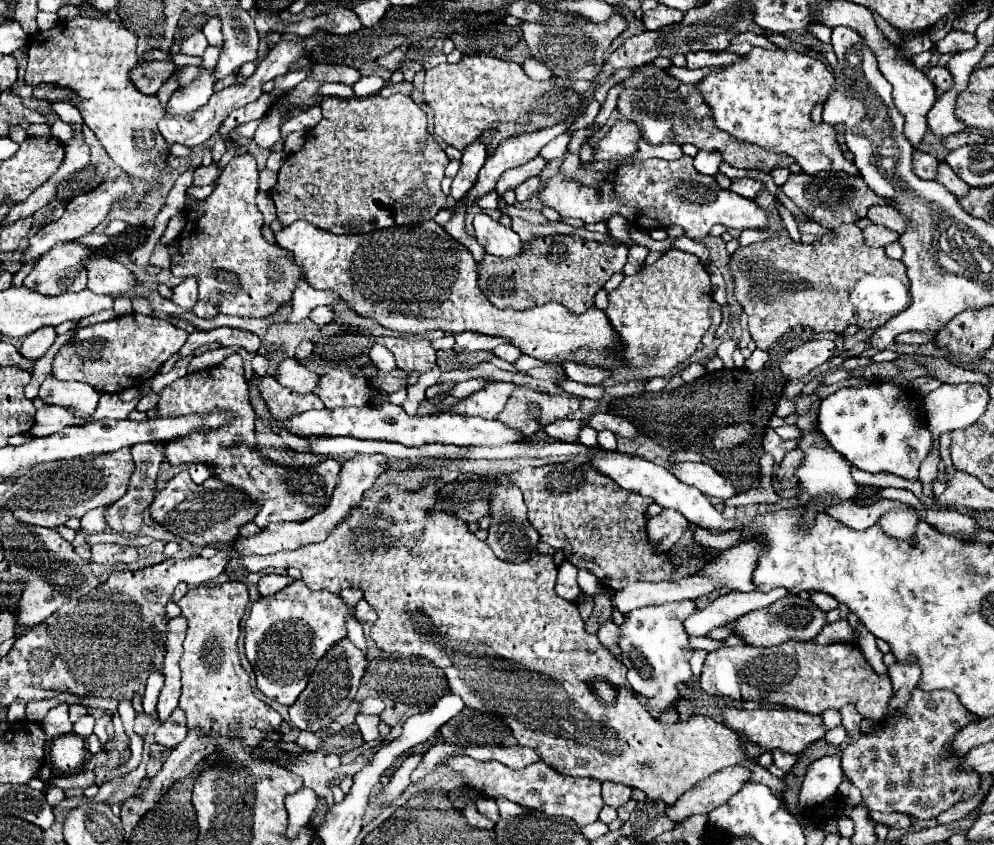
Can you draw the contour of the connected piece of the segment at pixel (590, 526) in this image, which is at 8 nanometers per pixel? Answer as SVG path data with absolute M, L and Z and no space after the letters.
M558 463L546 467L526 467L512 473L514 483L522 489L524 501L528 507L530 525L540 533L540 541L564 553L564 559L578 569L590 571L596 579L608 589L624 589L630 583L638 581L670 581L676 575L674 565L668 561L664 553L654 553L654 547L648 543L644 531L644 513L652 503L650 497L642 497L638 493L628 493L610 477L604 477L600 471L592 469L588 463Z

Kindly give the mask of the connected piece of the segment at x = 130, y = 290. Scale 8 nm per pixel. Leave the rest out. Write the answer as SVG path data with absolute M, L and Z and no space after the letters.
M92 251L84 267L88 269L88 289L94 293L104 293L112 297L132 297L134 295L134 275L120 263Z

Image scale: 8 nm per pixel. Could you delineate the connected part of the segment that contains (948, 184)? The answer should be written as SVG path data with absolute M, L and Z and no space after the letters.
M940 161L940 167L938 167L938 183L942 183L946 189L950 189L960 199L970 193L970 185L966 185L944 161Z

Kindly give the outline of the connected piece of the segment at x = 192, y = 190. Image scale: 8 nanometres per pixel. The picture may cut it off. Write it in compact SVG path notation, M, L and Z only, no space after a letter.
M218 179L214 181L212 185L203 186L203 187L192 185L187 189L187 193L188 195L197 198L198 200L205 199L206 197L208 197L208 195L210 195L210 193L212 193L214 187L216 186L217 181Z

